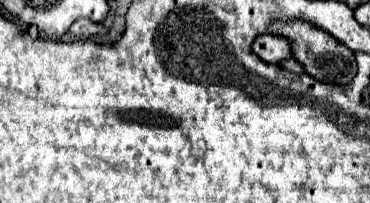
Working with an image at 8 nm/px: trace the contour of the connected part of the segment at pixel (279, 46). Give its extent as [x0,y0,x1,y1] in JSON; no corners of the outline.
[253,34,291,62]

